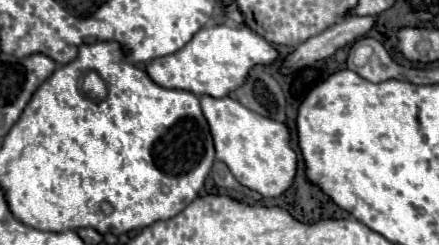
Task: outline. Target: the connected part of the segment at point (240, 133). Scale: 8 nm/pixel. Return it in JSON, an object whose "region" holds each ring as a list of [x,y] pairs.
{"region":[[[204,95],[200,97],[200,105],[214,137],[216,157],[228,165],[232,175],[244,187],[258,191],[268,199],[276,199],[292,187],[298,169],[298,155],[292,149],[290,129],[284,123],[262,117],[230,97],[214,99]]]}

